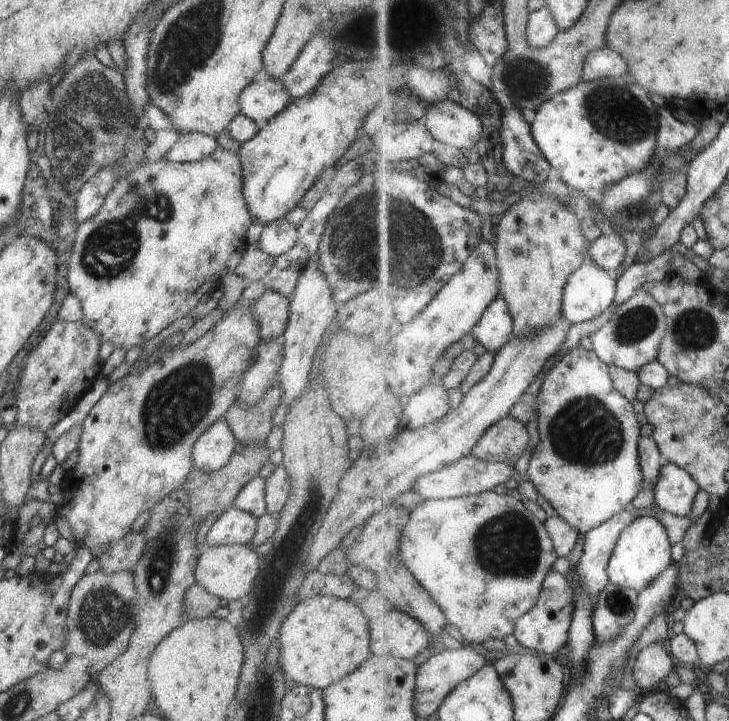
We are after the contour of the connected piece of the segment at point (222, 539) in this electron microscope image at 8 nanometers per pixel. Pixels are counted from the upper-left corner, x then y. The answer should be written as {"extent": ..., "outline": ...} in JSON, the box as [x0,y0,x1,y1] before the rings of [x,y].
{"extent":[205,506,257,546],"outline":[[[232,506],[212,524],[205,542],[210,546],[224,544],[251,545],[256,527],[257,517]]]}

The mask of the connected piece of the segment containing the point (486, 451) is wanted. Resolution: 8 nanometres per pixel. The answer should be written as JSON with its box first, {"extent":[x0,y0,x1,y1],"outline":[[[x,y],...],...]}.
{"extent":[473,416,530,464],"outline":[[[514,416],[500,420],[480,440],[473,455],[481,462],[516,464],[530,444],[526,423]]]}

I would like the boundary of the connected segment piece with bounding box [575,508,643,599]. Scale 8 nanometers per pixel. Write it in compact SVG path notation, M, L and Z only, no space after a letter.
M628 508L586 535L584 553L575 572L581 577L577 586L582 586L593 599L598 599L611 583L609 576L611 558L615 555L624 531L642 514L642 511Z

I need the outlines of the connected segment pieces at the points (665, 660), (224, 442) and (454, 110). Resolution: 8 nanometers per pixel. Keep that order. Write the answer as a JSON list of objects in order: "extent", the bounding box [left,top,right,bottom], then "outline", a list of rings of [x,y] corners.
[{"extent":[633,640,674,689],"outline":[[[660,640],[643,649],[636,660],[633,679],[638,687],[654,689],[658,684],[668,681],[674,670],[674,658],[666,641]]]},{"extent":[191,420,237,472],"outline":[[[225,420],[214,422],[194,443],[191,454],[193,466],[202,472],[220,470],[228,464],[237,443]]]},{"extent":[425,100,484,150],"outline":[[[452,100],[434,104],[425,121],[436,140],[442,140],[442,144],[448,142],[462,150],[476,148],[484,136],[482,118]]]}]

